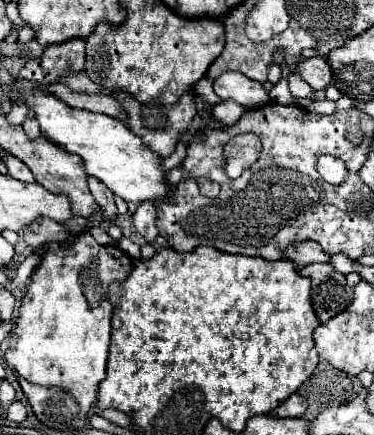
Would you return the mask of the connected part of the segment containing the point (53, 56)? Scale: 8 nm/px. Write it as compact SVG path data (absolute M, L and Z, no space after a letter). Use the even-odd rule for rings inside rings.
M70 40L60 46L48 46L38 58L28 58L16 80L38 82L48 86L64 78L68 72L84 70L84 40Z

